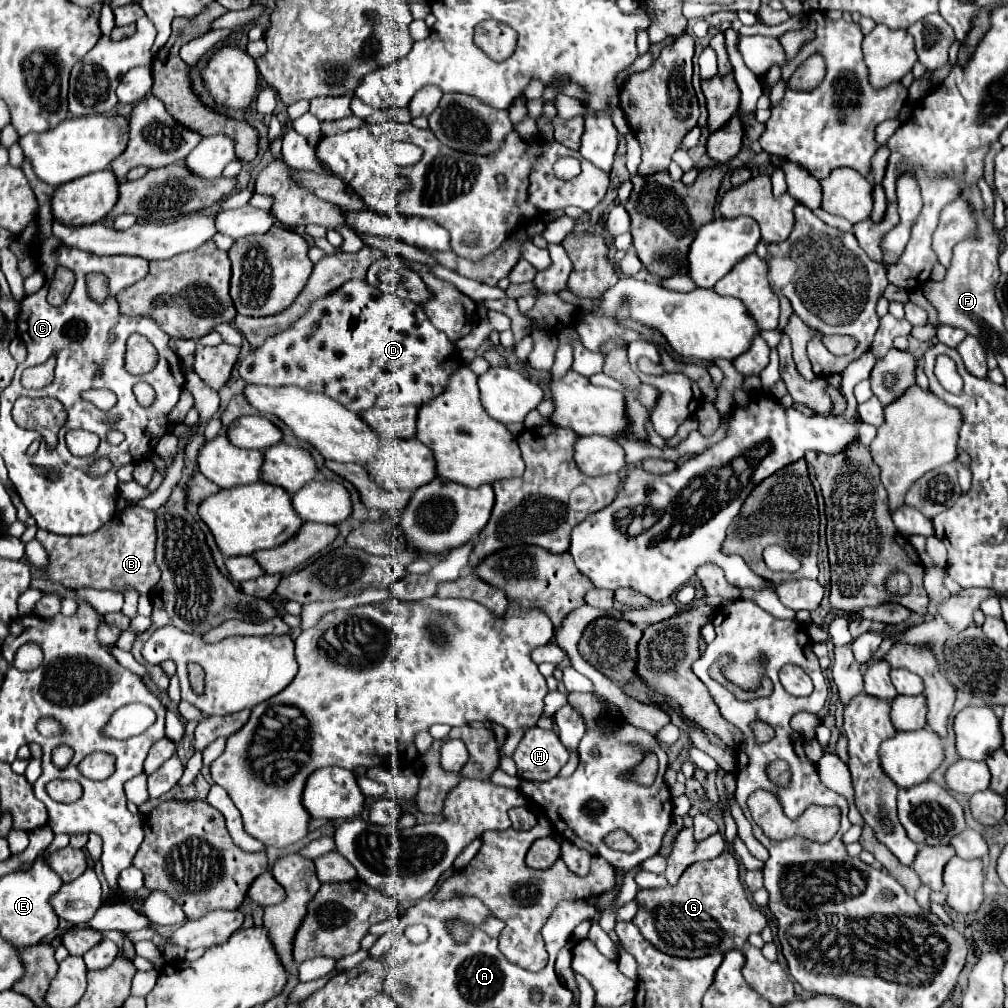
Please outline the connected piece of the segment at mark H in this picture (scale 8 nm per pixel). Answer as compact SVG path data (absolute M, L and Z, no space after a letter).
M529 728L521 738L513 760L521 780L551 780L565 766L569 754L555 730Z

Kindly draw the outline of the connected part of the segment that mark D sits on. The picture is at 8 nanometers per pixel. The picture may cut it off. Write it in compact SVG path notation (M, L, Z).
M349 280L345 286L311 302L309 310L287 330L267 336L261 346L239 360L239 376L247 384L265 386L299 386L309 392L327 394L347 410L361 414L369 408L389 406L423 406L445 392L449 378L461 366L461 354L453 342L437 330L425 310L395 294L385 294L365 280Z

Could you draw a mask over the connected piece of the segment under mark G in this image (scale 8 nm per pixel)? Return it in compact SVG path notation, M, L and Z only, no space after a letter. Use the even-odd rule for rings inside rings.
M727 850L713 860L689 866L675 886L639 890L637 904L639 910L633 924L639 926L641 934L661 952L681 958L743 950L749 934L761 934L767 926L765 916L745 898L745 890L739 882L737 860Z

